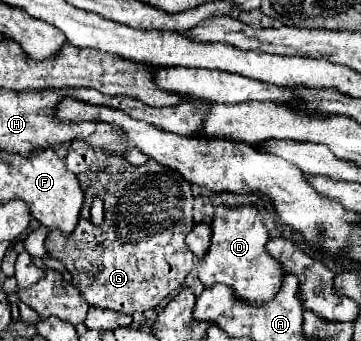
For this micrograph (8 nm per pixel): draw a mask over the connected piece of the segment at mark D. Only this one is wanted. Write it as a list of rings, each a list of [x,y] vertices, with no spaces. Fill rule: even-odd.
[[[217,206],[211,222],[213,234],[207,254],[199,260],[199,280],[205,288],[211,284],[227,284],[233,288],[233,296],[243,298],[249,304],[263,306],[269,302],[283,282],[283,268],[269,254],[265,254],[265,244],[269,240],[267,228],[263,224],[263,216],[253,206],[225,208]]]

